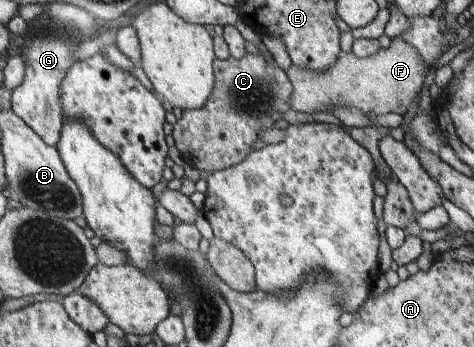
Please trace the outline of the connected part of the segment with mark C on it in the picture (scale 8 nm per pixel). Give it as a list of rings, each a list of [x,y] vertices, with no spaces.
[[[258,52],[240,59],[216,59],[216,83],[208,103],[203,108],[184,111],[173,126],[175,145],[189,165],[212,174],[241,164],[253,152],[253,142],[260,139],[261,132],[273,128],[283,118],[283,112],[292,109],[294,84],[290,76],[275,61],[264,60]]]

